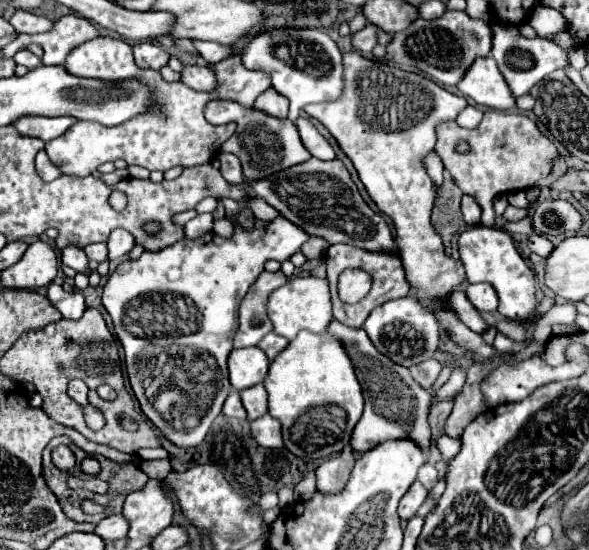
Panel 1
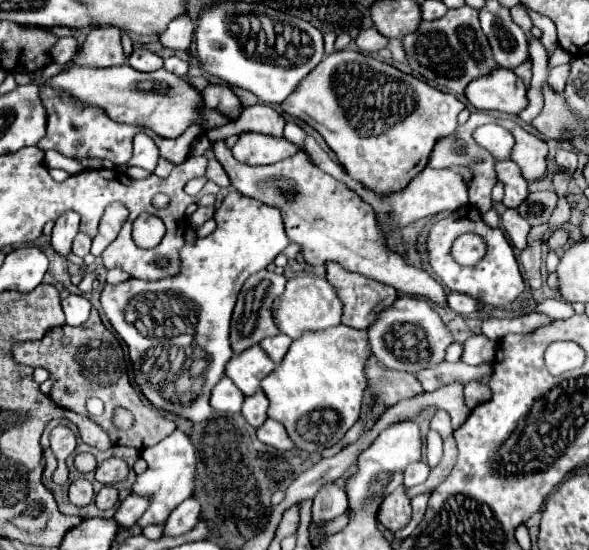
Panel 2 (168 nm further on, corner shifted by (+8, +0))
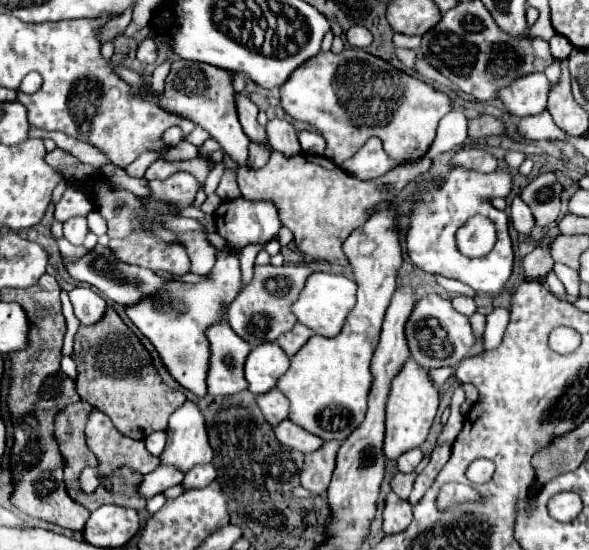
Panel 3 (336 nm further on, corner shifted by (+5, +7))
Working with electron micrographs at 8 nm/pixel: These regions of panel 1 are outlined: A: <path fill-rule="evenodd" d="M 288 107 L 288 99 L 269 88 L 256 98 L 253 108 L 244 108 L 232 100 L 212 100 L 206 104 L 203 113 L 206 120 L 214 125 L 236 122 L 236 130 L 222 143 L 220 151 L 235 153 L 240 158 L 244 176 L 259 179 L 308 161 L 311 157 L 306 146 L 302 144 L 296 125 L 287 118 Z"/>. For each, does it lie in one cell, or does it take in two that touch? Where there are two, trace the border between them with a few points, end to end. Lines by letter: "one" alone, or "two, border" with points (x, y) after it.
A: two, border (253, 107), (255, 110), (261, 110), (273, 117), (286, 118)

